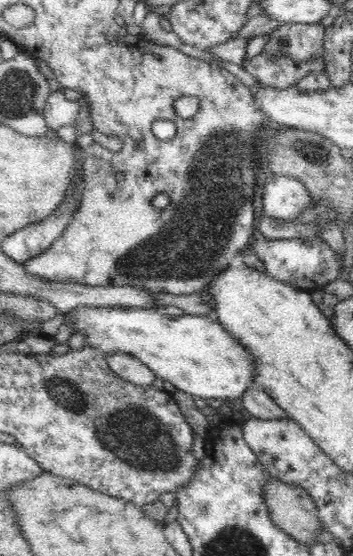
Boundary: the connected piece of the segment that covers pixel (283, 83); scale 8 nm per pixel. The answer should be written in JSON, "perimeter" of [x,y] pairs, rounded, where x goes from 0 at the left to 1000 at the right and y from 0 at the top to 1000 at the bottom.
{"perimeter":[[[737,95],[711,110],[694,110],[686,122],[728,140],[739,151],[807,160],[833,155],[847,138],[864,138],[875,129],[921,126],[921,108],[909,99],[898,99],[884,110],[836,115],[824,104],[807,101],[768,104]]]}

